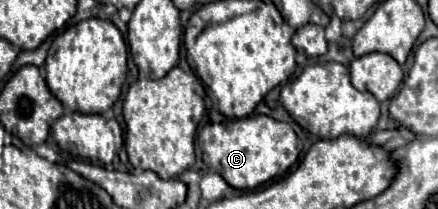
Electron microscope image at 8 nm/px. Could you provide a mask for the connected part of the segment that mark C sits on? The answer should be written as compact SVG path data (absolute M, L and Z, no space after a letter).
M246 116L238 120L226 120L224 124L206 124L198 134L202 160L210 164L232 188L254 190L260 184L286 174L286 170L298 161L298 138L292 126L278 122L270 116Z

